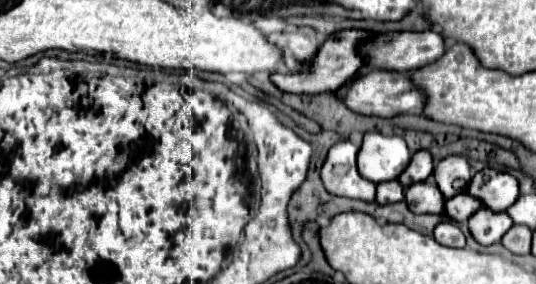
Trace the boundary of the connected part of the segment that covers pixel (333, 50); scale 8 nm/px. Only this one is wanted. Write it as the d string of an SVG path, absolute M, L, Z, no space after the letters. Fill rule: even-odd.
M338 31L318 47L318 57L314 59L314 69L310 69L310 73L290 73L290 75L272 73L270 81L284 93L324 93L324 91L336 93L342 85L354 79L358 69L364 65L364 59L356 53L356 47L362 39L372 35L374 33L368 31Z

